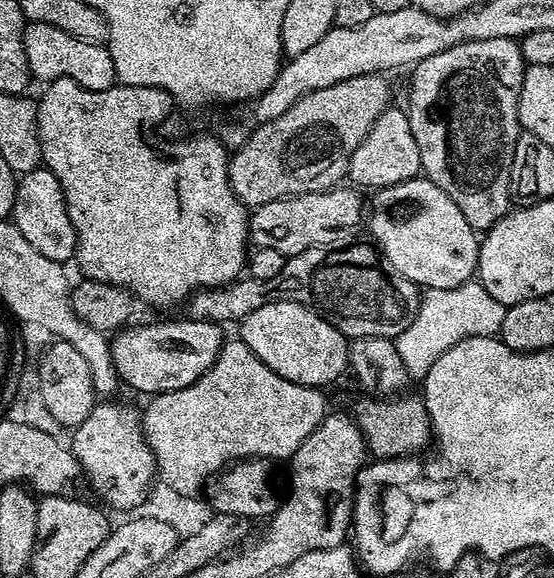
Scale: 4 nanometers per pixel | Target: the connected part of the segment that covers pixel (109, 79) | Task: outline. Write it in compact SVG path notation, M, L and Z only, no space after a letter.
M29 23L23 33L23 49L27 53L30 76L34 80L42 79L42 84L54 83L56 79L73 79L87 89L102 91L111 89L117 83L115 61L111 61L108 46L71 37L71 33L55 29L55 25Z

